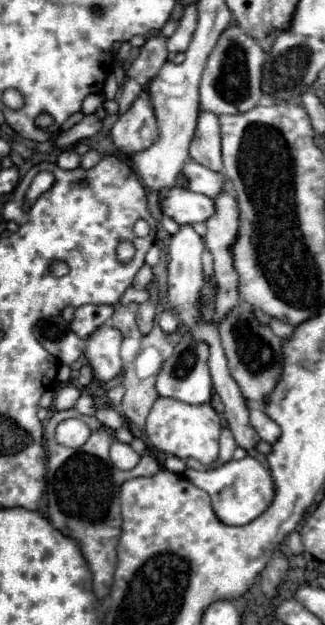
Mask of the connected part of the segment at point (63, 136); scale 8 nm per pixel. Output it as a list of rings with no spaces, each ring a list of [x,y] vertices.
[[[100,105],[92,115],[86,115],[78,125],[74,125],[72,129],[60,133],[58,139],[56,139],[56,147],[74,145],[74,143],[78,143],[82,139],[88,139],[88,137],[96,135],[100,131],[100,127],[102,127],[104,117],[106,117],[106,109],[104,109],[104,105]]]

